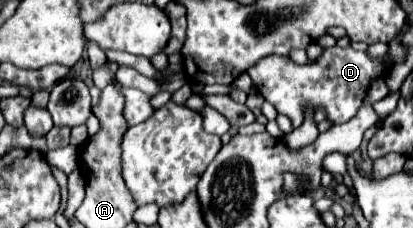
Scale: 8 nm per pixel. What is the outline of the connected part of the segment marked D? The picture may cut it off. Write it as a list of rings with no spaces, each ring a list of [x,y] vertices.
[[[335,46],[323,50],[321,60],[309,66],[297,66],[291,58],[267,56],[249,70],[249,76],[253,78],[259,94],[263,94],[263,98],[271,102],[279,114],[285,114],[293,122],[293,128],[297,128],[303,120],[305,106],[323,106],[329,120],[345,122],[357,112],[361,104],[379,102],[387,96],[385,76],[389,74],[389,68],[391,66],[387,62],[387,56],[371,60],[365,52],[357,52],[351,48],[341,50]]]

